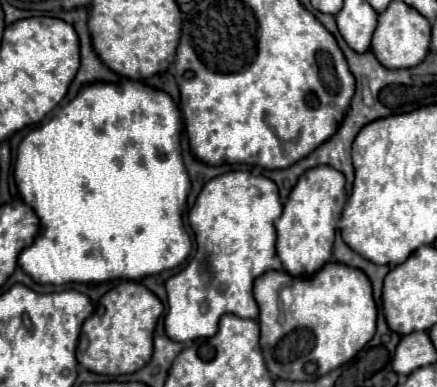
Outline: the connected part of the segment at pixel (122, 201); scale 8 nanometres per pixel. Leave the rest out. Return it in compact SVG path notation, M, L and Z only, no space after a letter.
M123 80L119 84L87 84L79 90L79 94L71 102L55 108L45 122L41 122L21 140L19 150L17 150L17 160L15 160L15 182L17 182L19 194L23 202L29 204L41 220L39 236L19 256L19 266L23 268L23 272L27 272L39 284L61 286L69 282L85 284L85 282L107 282L107 280L117 280L117 278L139 282L145 276L153 276L163 270L181 266L191 254L191 238L187 230L183 228L183 220L181 220L181 212L185 208L187 194L191 190L191 182L181 160L179 132L181 132L181 114L175 102L171 100L171 96L135 80Z

